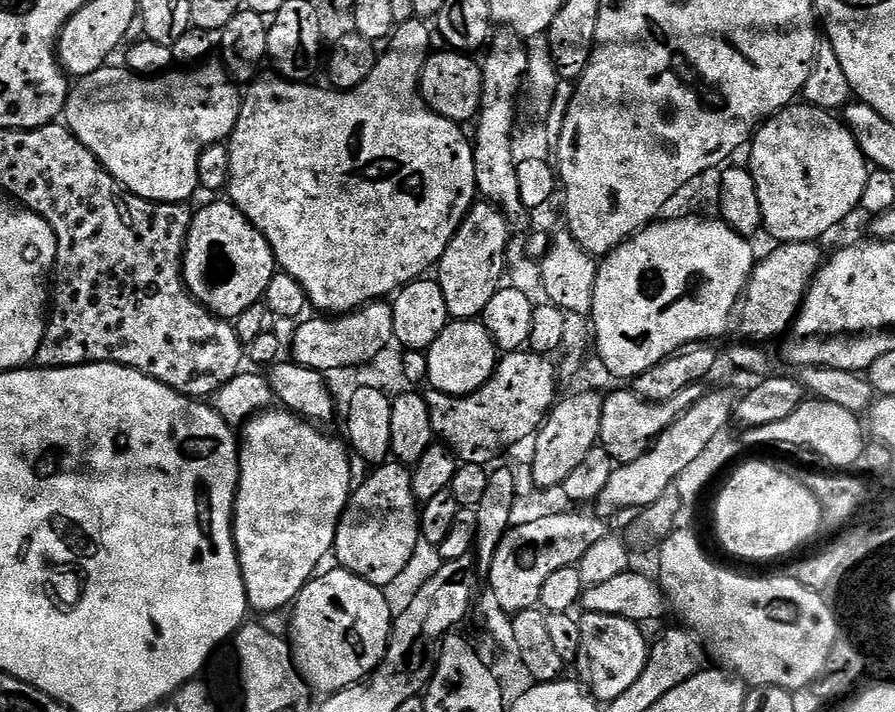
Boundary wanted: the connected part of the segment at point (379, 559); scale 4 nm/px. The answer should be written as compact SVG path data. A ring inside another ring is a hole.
M385 462L375 469L376 472L364 485L353 491L348 500L348 508L342 514L340 525L336 531L336 546L334 549L335 563L353 572L358 578L370 582L375 588L384 588L405 569L414 552L415 544L421 538L420 513L418 501L412 489L412 473L399 462Z

